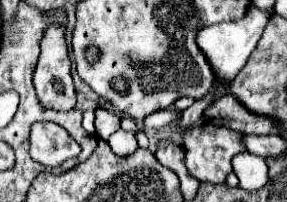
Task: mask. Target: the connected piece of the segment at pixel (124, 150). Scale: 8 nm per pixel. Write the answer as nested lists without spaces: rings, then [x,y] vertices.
[[[121,128],[113,133],[107,142],[115,155],[119,157],[127,157],[127,155],[131,155],[138,148],[135,133]]]

